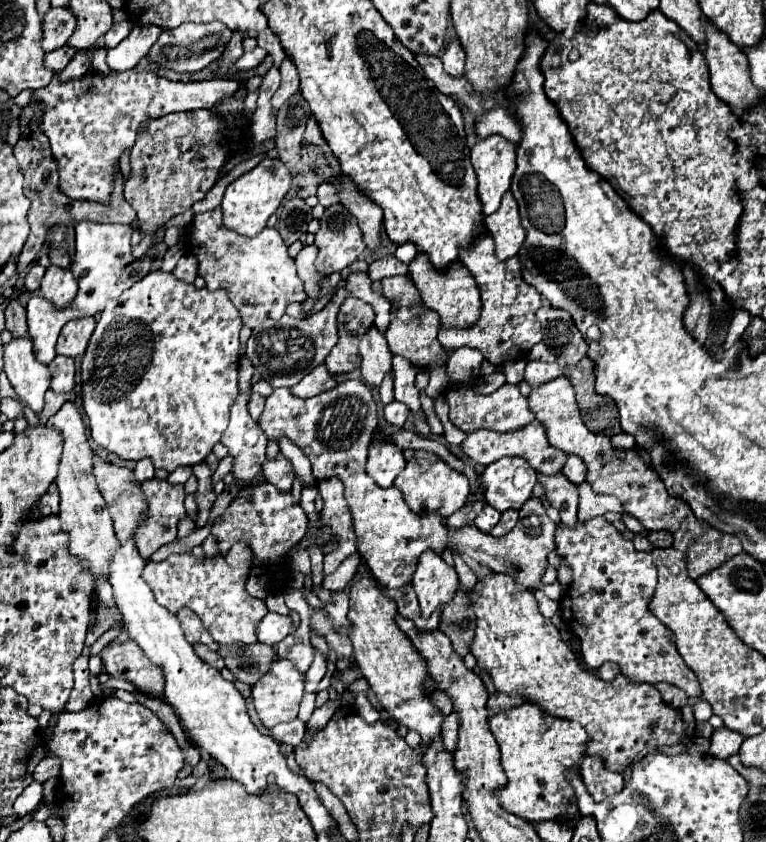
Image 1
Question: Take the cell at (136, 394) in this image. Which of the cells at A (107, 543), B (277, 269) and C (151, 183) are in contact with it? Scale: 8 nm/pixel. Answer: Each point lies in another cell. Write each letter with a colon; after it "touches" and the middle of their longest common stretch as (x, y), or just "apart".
A: touches (88, 434)
B: touches (230, 300)
C: apart

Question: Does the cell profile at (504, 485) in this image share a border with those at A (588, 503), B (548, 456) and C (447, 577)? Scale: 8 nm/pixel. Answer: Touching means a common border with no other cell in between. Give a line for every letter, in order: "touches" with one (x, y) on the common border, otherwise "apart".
A: apart
B: touches (514, 456)
C: apart

